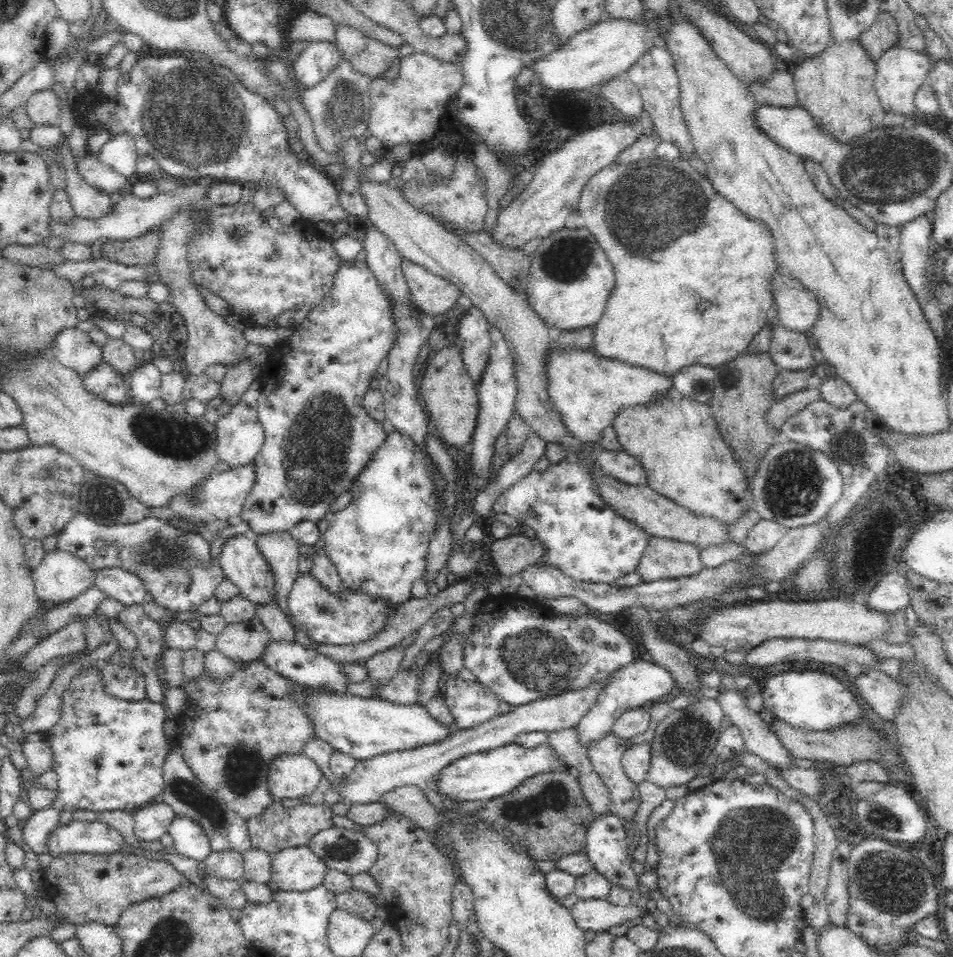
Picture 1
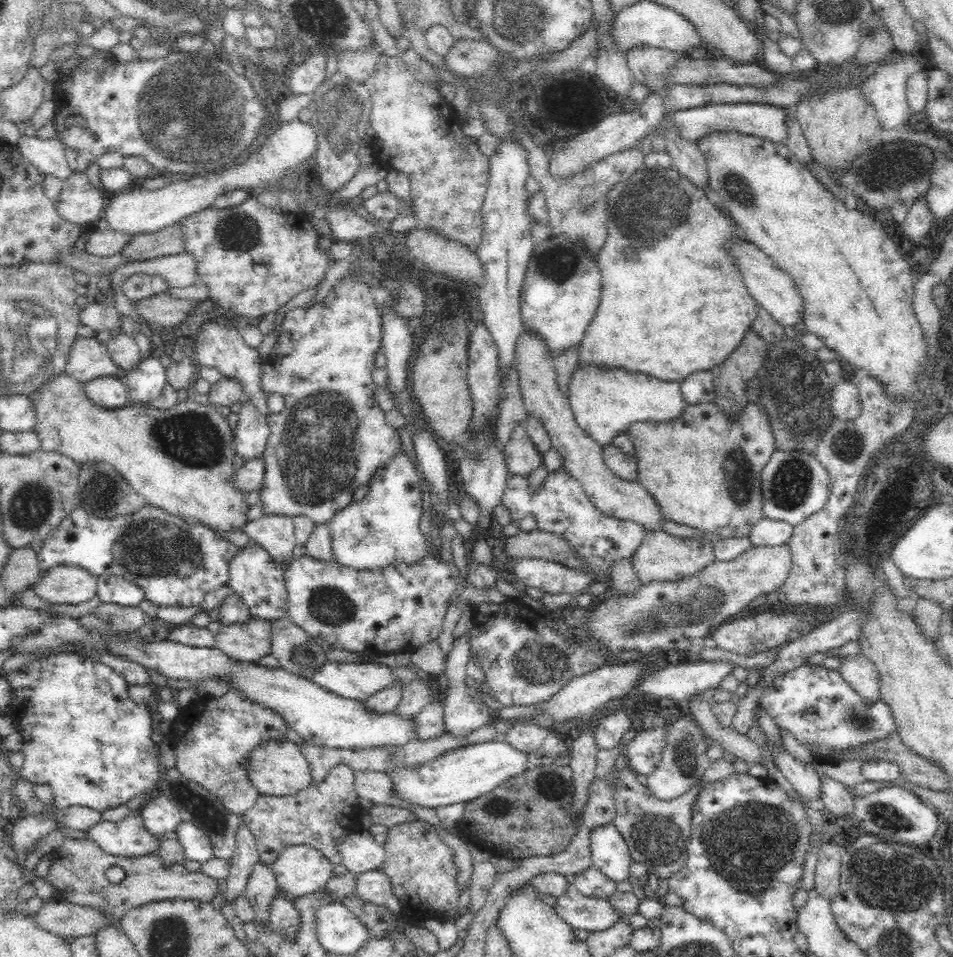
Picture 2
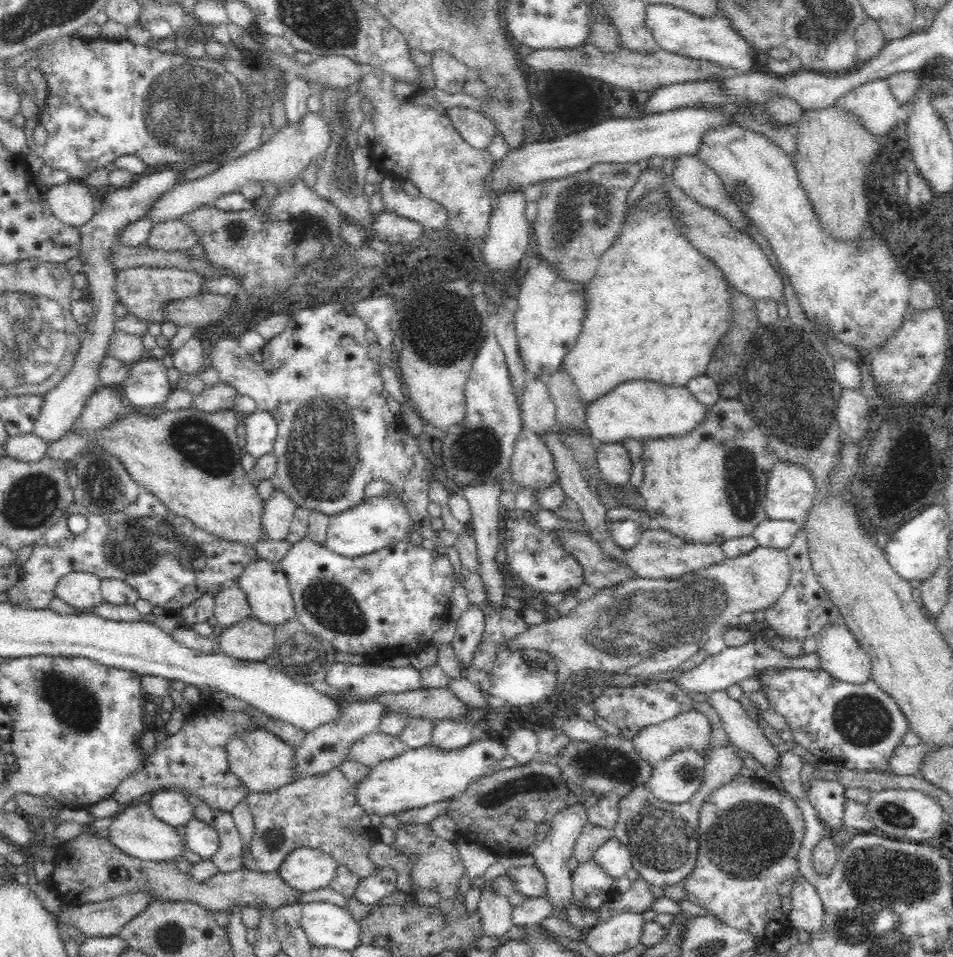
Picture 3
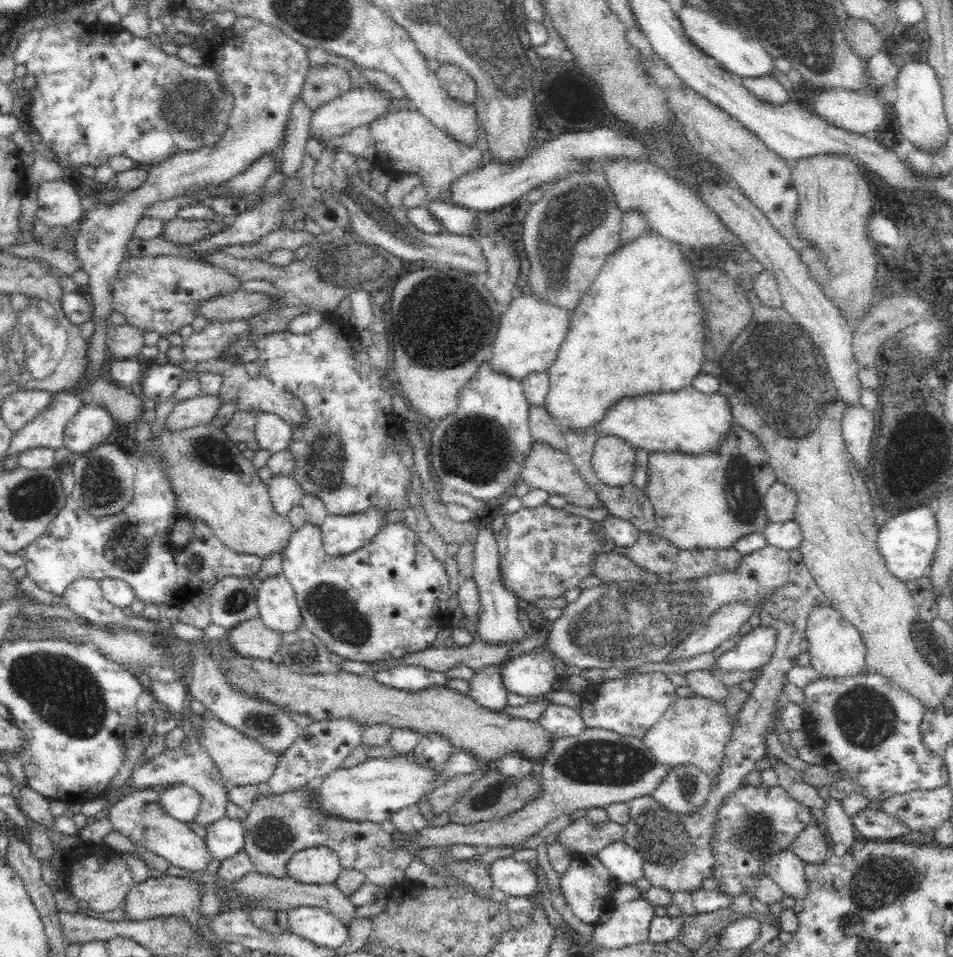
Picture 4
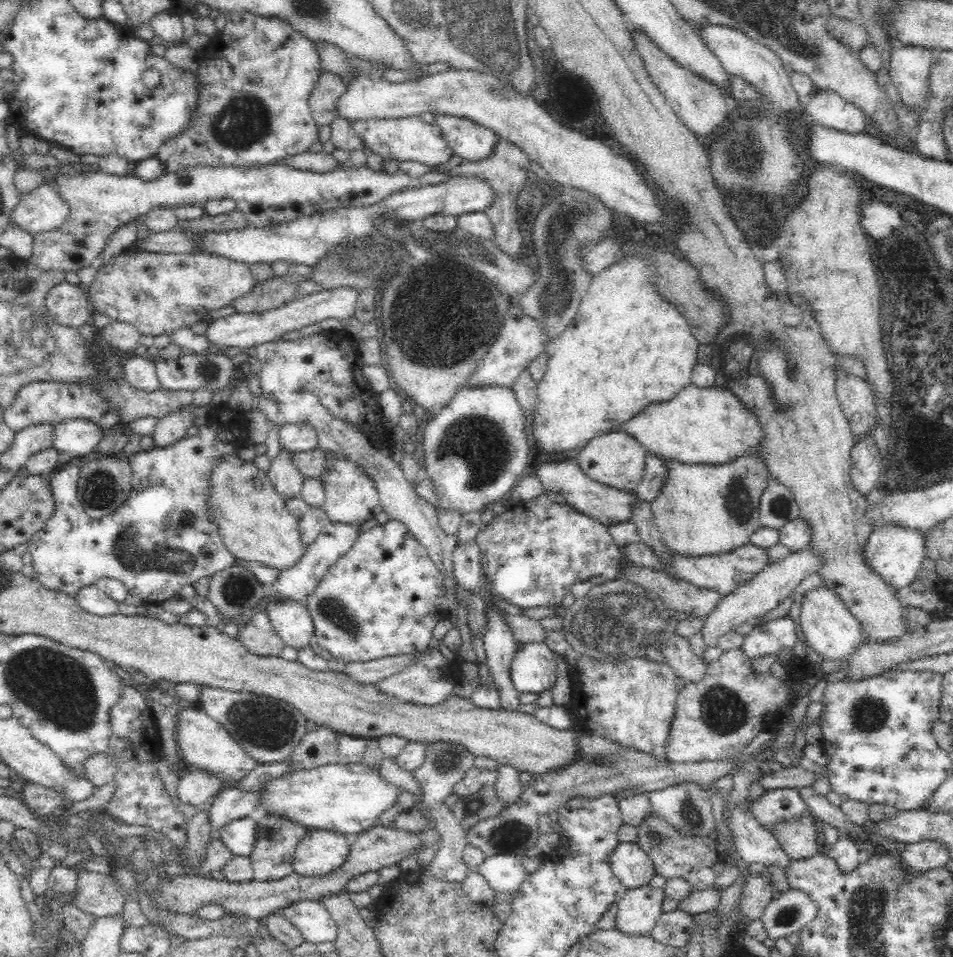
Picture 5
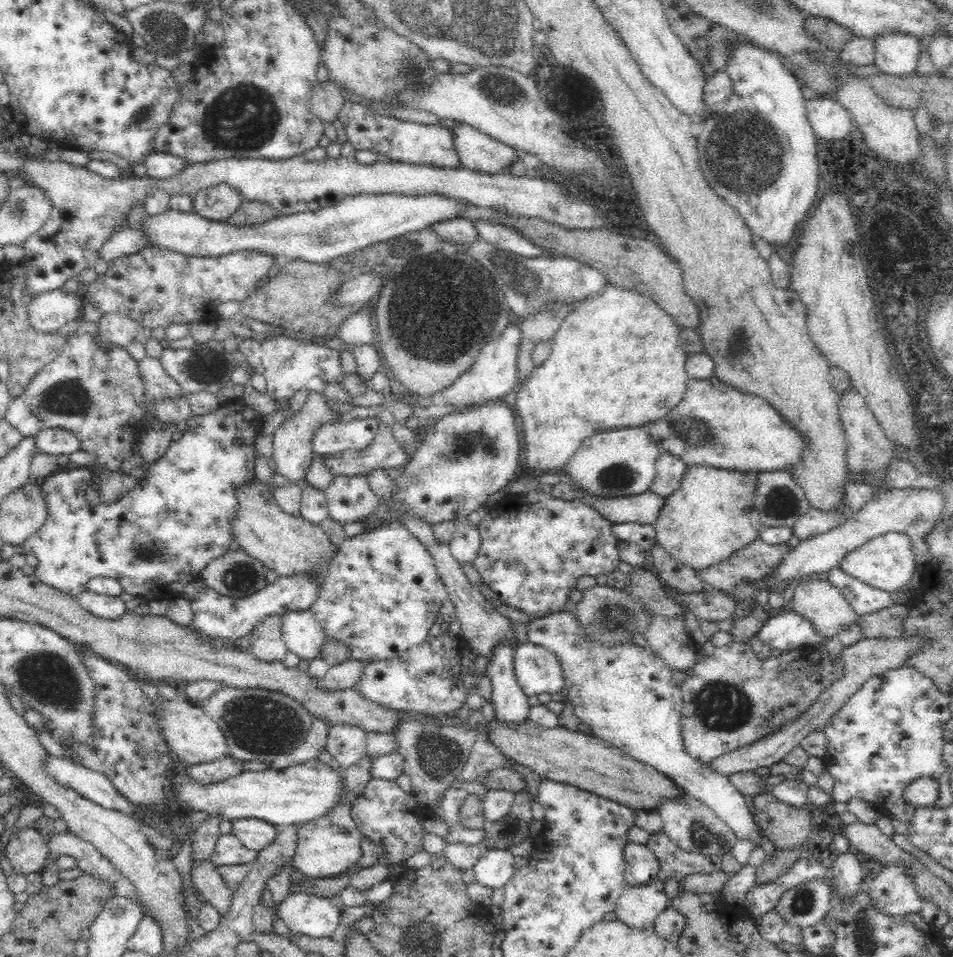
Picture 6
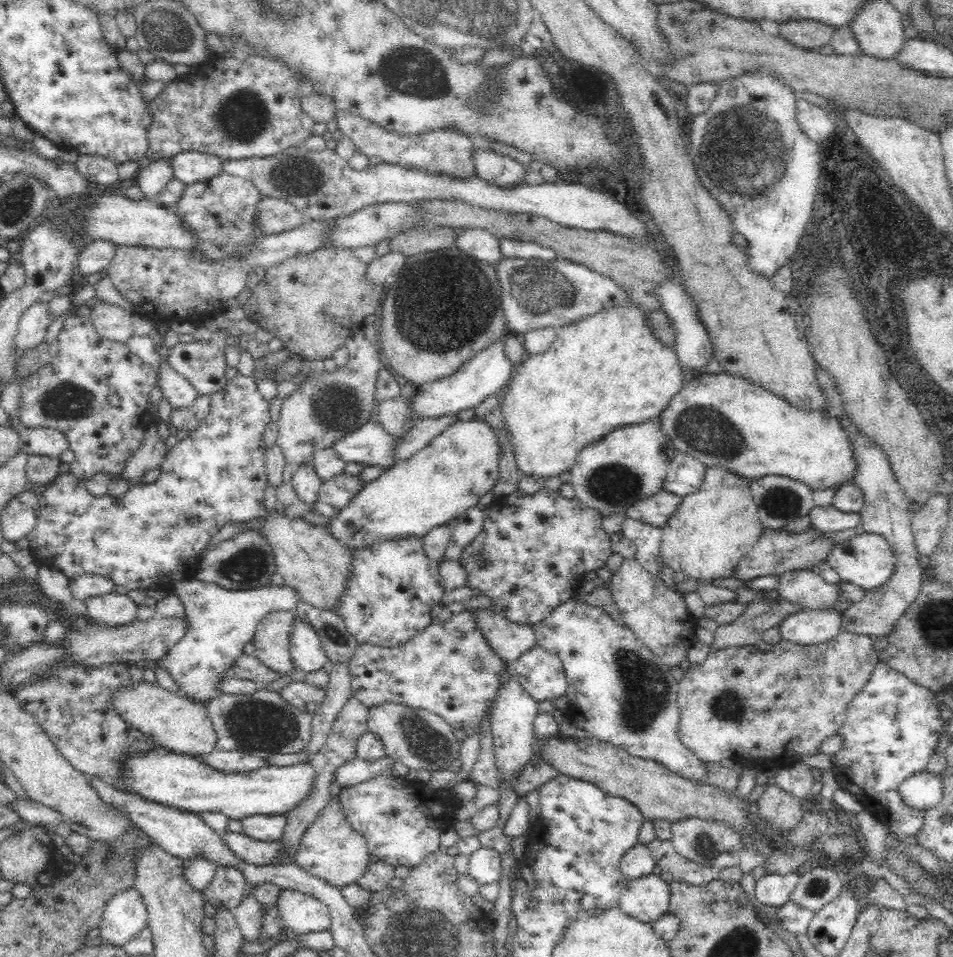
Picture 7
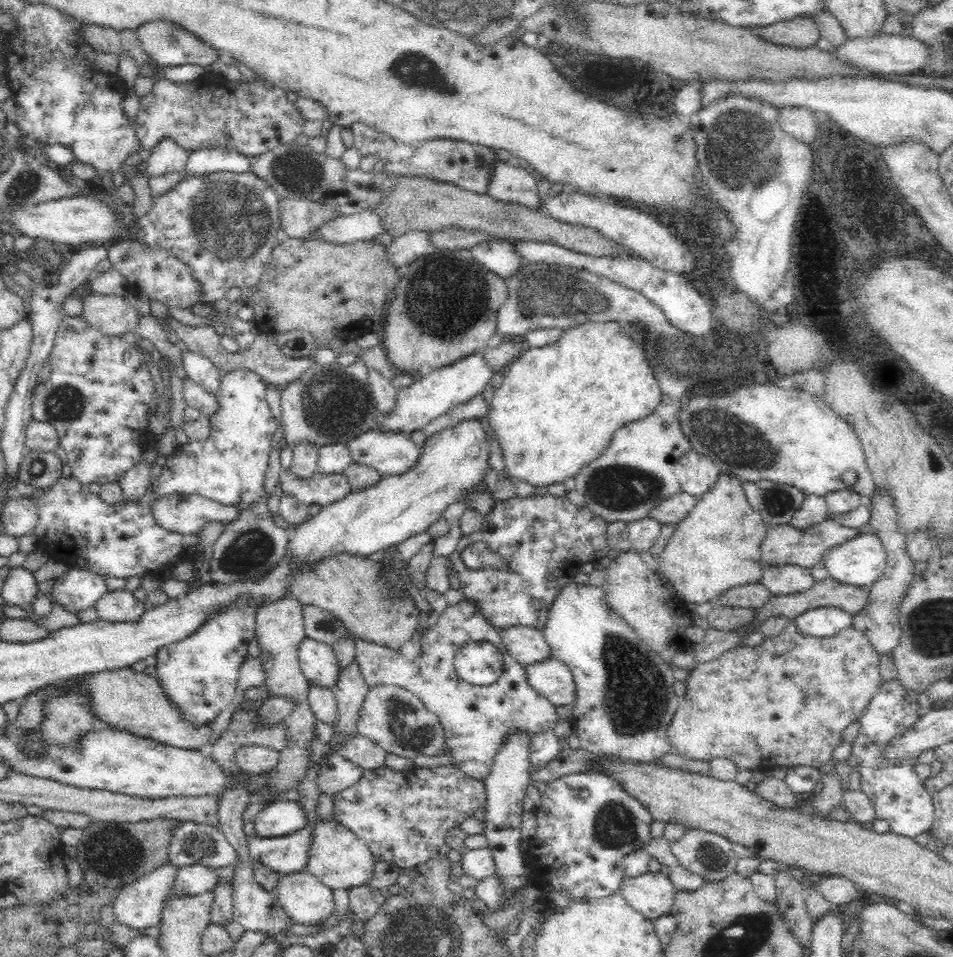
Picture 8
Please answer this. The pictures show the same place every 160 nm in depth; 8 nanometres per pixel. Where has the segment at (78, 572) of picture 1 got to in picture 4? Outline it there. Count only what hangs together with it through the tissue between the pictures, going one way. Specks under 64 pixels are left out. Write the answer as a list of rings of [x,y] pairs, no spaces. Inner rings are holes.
[[[76,578],[62,594],[62,602],[84,620],[94,626],[116,625],[120,628],[136,628],[136,618],[128,618],[120,607],[104,598],[99,581],[93,578]]]

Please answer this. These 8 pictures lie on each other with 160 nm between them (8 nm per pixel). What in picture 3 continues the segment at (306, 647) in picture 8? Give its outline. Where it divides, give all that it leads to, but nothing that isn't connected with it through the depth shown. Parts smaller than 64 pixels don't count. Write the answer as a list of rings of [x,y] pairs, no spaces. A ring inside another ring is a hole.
[[[256,558],[248,562],[240,572],[236,584],[244,591],[253,616],[263,624],[276,626],[295,618],[291,590],[281,561],[268,562]]]

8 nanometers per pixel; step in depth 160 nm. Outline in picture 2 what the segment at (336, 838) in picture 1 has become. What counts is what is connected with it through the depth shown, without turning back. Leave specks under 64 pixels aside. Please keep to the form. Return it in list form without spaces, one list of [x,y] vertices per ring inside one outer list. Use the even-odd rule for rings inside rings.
[[[366,828],[358,833],[342,837],[337,843],[337,852],[342,864],[357,876],[370,870],[377,870],[383,864],[385,851],[381,839],[374,838]]]

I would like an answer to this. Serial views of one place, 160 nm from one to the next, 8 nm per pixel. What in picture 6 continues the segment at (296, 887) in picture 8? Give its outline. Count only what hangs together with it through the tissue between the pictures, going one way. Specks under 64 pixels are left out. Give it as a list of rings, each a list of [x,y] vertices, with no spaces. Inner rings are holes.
[[[288,894],[279,905],[279,916],[291,932],[311,937],[331,937],[340,920],[340,910],[326,898]]]

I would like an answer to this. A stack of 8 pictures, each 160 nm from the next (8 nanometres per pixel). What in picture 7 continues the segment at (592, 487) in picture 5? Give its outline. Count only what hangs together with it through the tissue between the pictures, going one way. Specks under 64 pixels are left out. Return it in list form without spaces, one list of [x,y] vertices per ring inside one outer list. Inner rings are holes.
[[[660,490],[656,495],[632,504],[622,512],[625,518],[631,518],[640,522],[661,527],[672,516],[672,512],[678,508],[682,497]]]

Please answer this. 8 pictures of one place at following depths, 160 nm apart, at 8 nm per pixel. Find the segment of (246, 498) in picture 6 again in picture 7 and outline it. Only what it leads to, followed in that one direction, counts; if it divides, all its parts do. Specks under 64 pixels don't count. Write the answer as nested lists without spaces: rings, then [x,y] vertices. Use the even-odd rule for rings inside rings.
[[[276,509],[256,518],[266,545],[272,547],[276,572],[290,585],[302,601],[319,609],[328,609],[340,598],[346,588],[348,568],[352,560],[351,549],[336,540],[326,527],[307,522],[303,517],[290,518]]]

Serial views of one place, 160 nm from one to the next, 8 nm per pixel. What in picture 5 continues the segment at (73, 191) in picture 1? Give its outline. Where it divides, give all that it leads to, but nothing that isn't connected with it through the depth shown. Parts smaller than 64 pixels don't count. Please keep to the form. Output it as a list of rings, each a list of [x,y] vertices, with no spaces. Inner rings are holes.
[[[44,183],[30,193],[21,195],[21,201],[12,211],[10,223],[36,234],[62,226],[68,215],[68,203],[52,185]]]

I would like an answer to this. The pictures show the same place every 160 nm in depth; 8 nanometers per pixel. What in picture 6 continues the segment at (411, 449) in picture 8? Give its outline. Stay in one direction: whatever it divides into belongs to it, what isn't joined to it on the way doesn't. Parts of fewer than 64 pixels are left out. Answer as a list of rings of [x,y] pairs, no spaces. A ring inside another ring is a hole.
[[[376,418],[322,424],[312,436],[312,452],[324,456],[346,448],[362,450],[372,442],[378,428]]]

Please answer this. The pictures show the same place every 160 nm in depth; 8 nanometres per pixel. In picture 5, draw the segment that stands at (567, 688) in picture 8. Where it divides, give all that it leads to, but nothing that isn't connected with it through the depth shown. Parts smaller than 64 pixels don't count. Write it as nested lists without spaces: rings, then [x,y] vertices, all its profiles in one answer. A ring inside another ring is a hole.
[[[545,642],[525,643],[510,662],[510,679],[516,690],[549,690],[556,682],[555,652]]]

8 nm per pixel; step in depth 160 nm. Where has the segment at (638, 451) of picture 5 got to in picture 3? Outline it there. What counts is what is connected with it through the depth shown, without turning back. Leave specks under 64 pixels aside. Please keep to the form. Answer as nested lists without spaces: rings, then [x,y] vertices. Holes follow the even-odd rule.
[[[601,443],[597,447],[597,463],[602,477],[610,485],[627,485],[631,478],[631,458],[622,443]]]

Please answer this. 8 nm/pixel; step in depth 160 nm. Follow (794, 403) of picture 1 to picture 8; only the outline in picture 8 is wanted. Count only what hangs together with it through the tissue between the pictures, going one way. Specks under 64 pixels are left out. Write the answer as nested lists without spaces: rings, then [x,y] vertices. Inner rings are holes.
[[[721,472],[714,486],[704,496],[697,498],[692,510],[674,525],[664,552],[657,559],[658,568],[668,578],[671,589],[678,598],[692,604],[714,602],[724,590],[730,590],[732,586],[760,582],[765,569],[760,558],[760,544],[766,536],[767,527],[760,514],[751,507],[742,480],[730,475],[730,472]]]

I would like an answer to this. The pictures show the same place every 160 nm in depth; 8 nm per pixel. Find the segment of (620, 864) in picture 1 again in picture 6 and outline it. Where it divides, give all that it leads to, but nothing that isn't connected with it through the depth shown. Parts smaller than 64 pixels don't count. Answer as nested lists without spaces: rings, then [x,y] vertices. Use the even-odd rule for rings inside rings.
[[[628,842],[623,858],[627,865],[624,872],[627,885],[642,886],[657,878],[659,861],[646,845]]]

